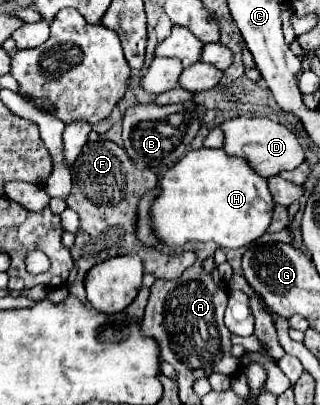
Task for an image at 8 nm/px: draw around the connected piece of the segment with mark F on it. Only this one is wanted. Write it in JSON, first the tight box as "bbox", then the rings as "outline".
{"bbox":[67,142,197,288],"outline":[[[87,142],[83,152],[71,166],[73,190],[67,196],[67,206],[79,214],[79,230],[75,234],[75,244],[71,246],[71,256],[77,264],[75,286],[81,288],[81,278],[95,264],[123,254],[139,254],[145,272],[155,274],[155,278],[177,280],[189,266],[197,262],[193,250],[181,254],[163,254],[155,248],[147,248],[137,238],[137,204],[145,192],[157,186],[157,176],[149,168],[135,168],[127,152],[113,142]]]}

